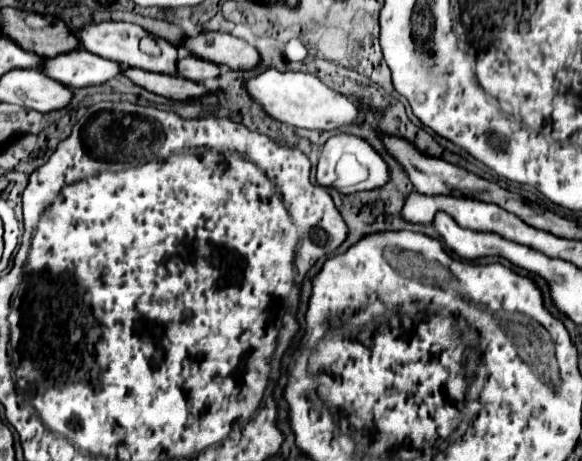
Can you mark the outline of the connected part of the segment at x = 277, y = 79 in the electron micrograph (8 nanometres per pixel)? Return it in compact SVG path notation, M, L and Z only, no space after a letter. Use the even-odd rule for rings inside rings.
M274 66L256 74L254 78L244 82L244 90L248 96L260 104L266 116L296 128L308 130L338 130L342 126L354 124L358 114L356 104L352 104L346 96L336 90L324 86L316 76L306 72L280 72Z

